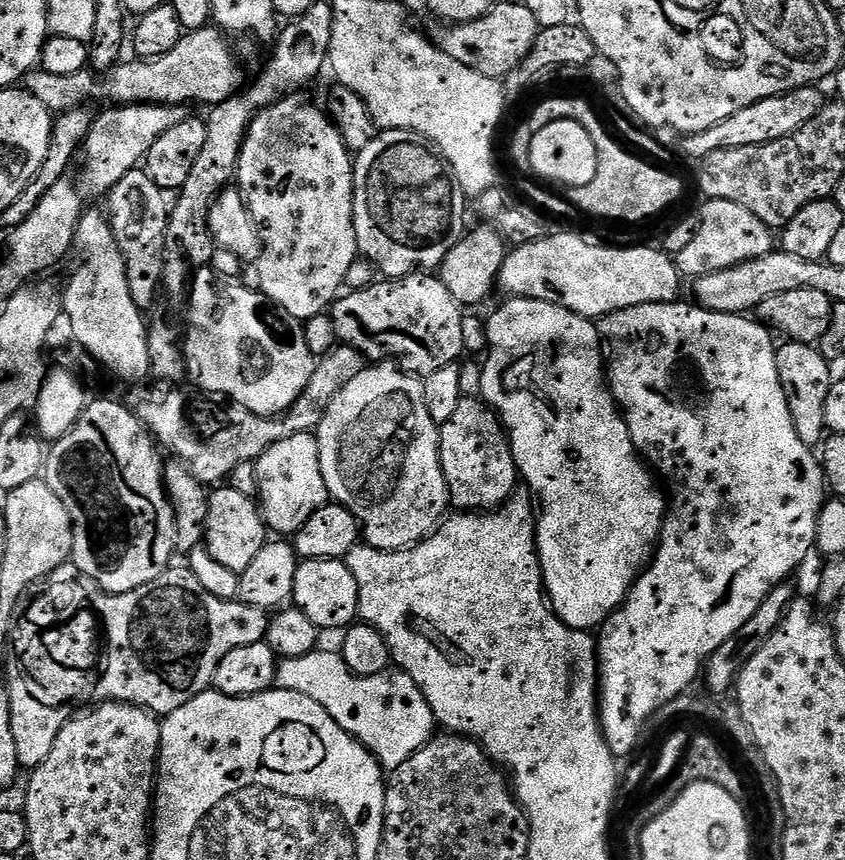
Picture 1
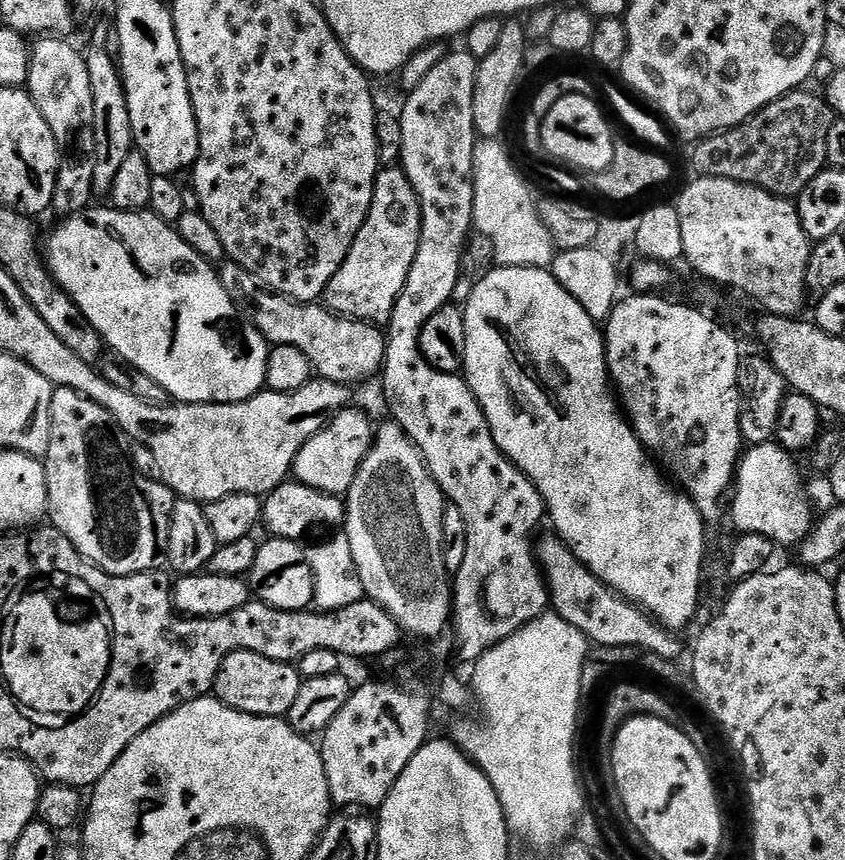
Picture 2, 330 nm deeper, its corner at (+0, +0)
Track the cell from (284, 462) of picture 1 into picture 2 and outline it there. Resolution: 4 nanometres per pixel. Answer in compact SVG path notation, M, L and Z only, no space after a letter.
M349 406L336 413L326 427L318 430L292 463L291 475L300 484L331 496L343 497L350 490L366 454L372 449L374 423L360 408Z

